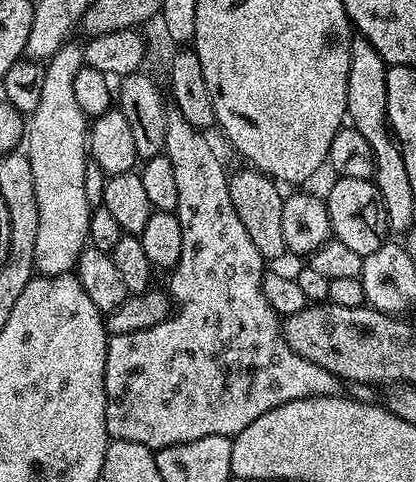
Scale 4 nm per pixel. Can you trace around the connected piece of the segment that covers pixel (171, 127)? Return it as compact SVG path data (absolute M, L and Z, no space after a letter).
M172 106L167 109L166 142L164 143L163 155L168 156L174 166L174 182L178 186L178 206L175 214L182 226L182 254L178 254L178 262L167 273L166 292L174 305L174 311L168 319L158 322L158 326L150 326L150 330L138 330L134 334L118 334L111 337L106 350L104 389L106 390L106 430L108 435L114 440L142 442L142 446L153 450L169 448L182 442L194 442L198 438L210 438L211 436L234 438L242 430L246 430L246 426L250 426L250 422L254 422L254 418L262 418L262 414L266 414L286 402L294 402L302 398L322 398L323 396L339 397L342 392L340 377L330 374L326 370L322 370L322 366L294 354L285 342L281 317L277 316L276 311L270 306L270 302L266 302L264 291L260 285L264 280L266 262L258 254L258 250L254 250L254 242L250 242L250 236L246 234L246 228L242 226L242 222L238 222L234 202L230 202L229 173L224 172L219 158L216 157L215 150L212 149L211 142L204 136L207 135L203 131L190 126L190 122L186 122L186 118L182 118L182 114L177 108Z

